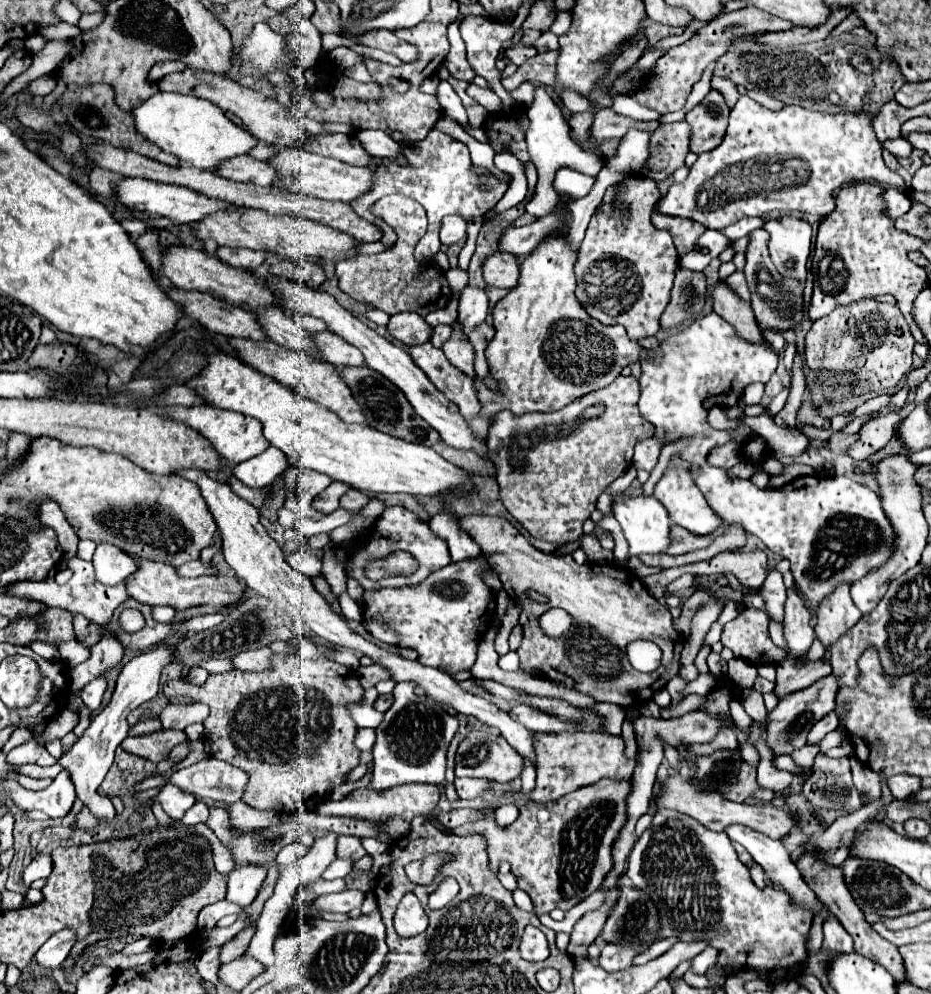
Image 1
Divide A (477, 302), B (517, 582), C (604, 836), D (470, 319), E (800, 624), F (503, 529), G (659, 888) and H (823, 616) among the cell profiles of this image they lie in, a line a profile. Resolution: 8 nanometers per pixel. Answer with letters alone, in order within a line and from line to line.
A D
B F
C
E
G
H

